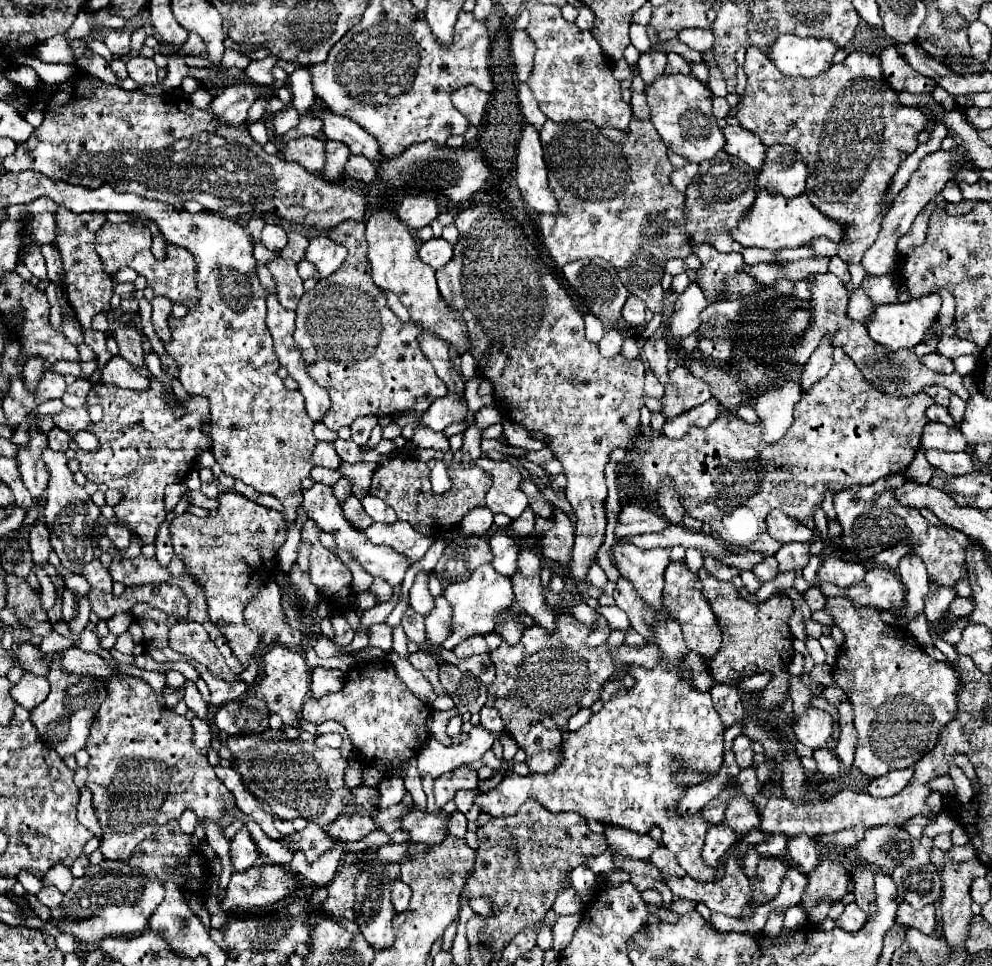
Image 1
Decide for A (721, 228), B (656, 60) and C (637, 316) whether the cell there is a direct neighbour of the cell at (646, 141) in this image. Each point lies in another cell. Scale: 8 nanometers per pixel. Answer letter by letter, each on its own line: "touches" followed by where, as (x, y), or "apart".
A: touches (684, 219)
B: apart
C: touches (640, 298)

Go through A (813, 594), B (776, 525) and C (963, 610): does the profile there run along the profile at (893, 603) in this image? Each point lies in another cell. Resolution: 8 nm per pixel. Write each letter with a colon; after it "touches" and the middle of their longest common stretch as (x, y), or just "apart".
A: touches (820, 589)
B: apart
C: apart

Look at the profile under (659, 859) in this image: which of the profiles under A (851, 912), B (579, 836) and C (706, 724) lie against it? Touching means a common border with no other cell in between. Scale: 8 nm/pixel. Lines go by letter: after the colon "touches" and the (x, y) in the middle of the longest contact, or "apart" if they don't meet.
A: apart
B: apart
C: touches (676, 858)

